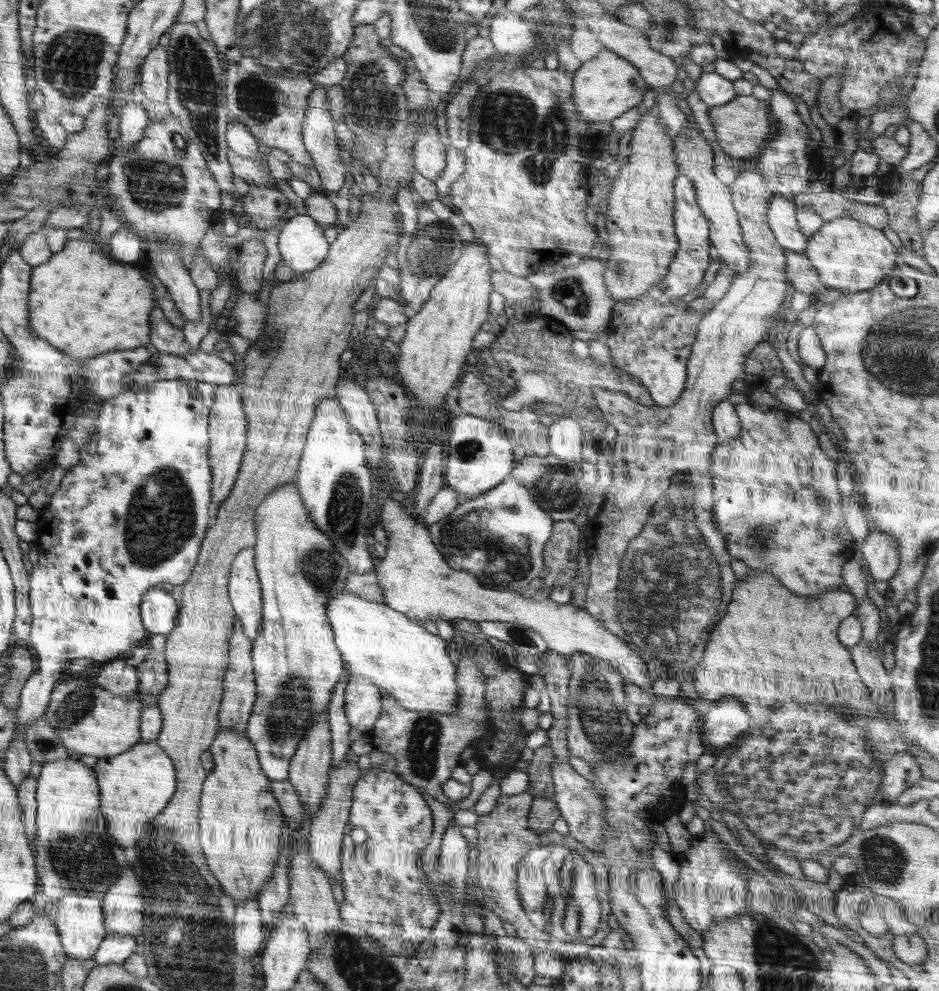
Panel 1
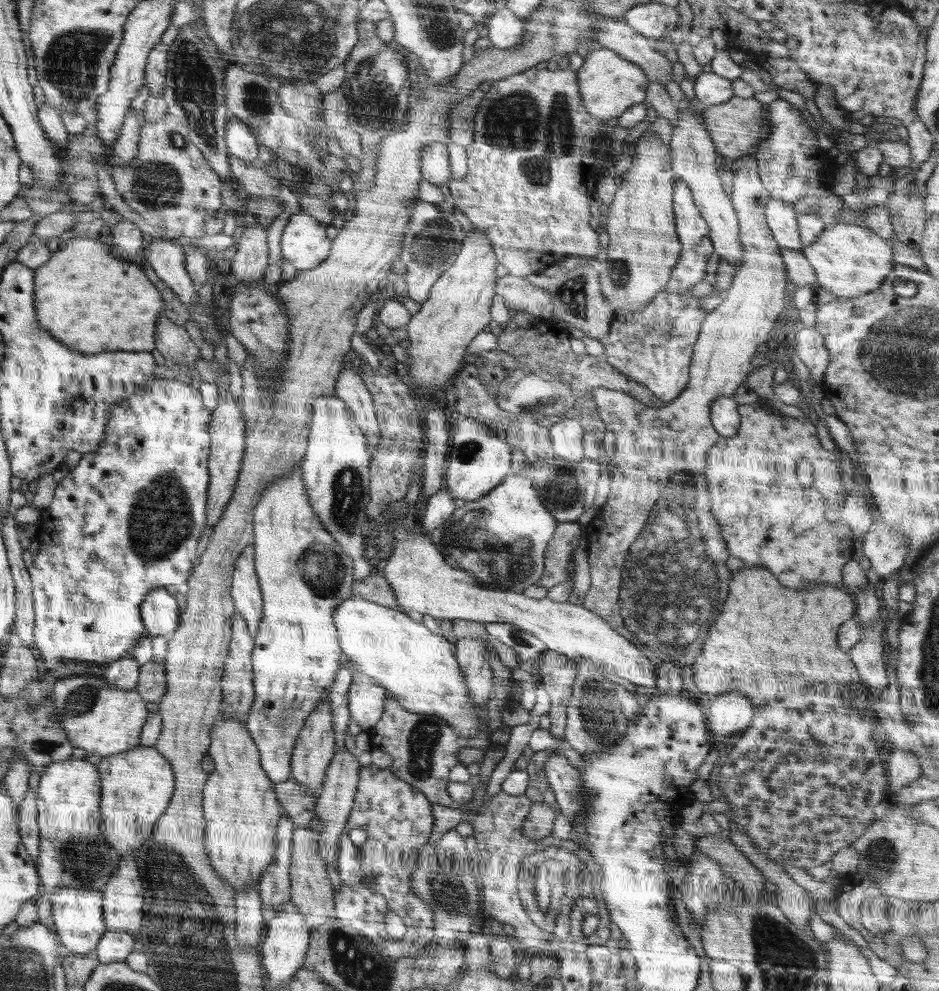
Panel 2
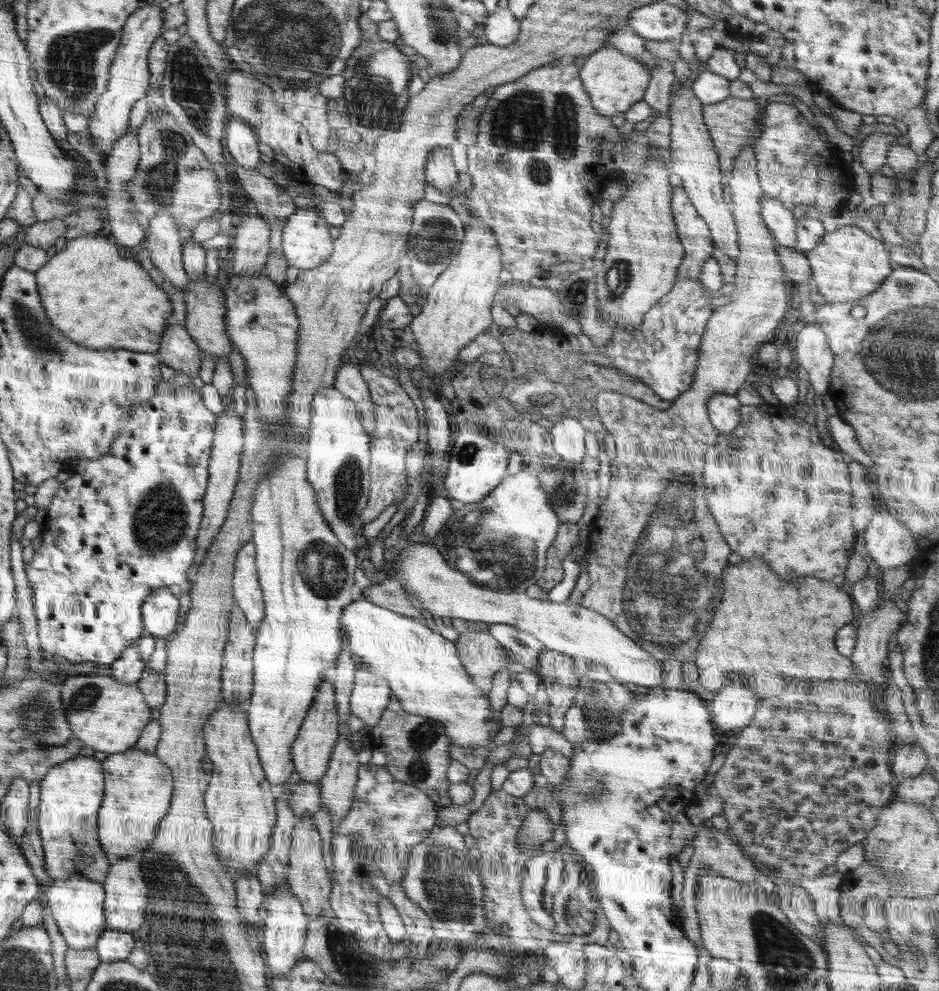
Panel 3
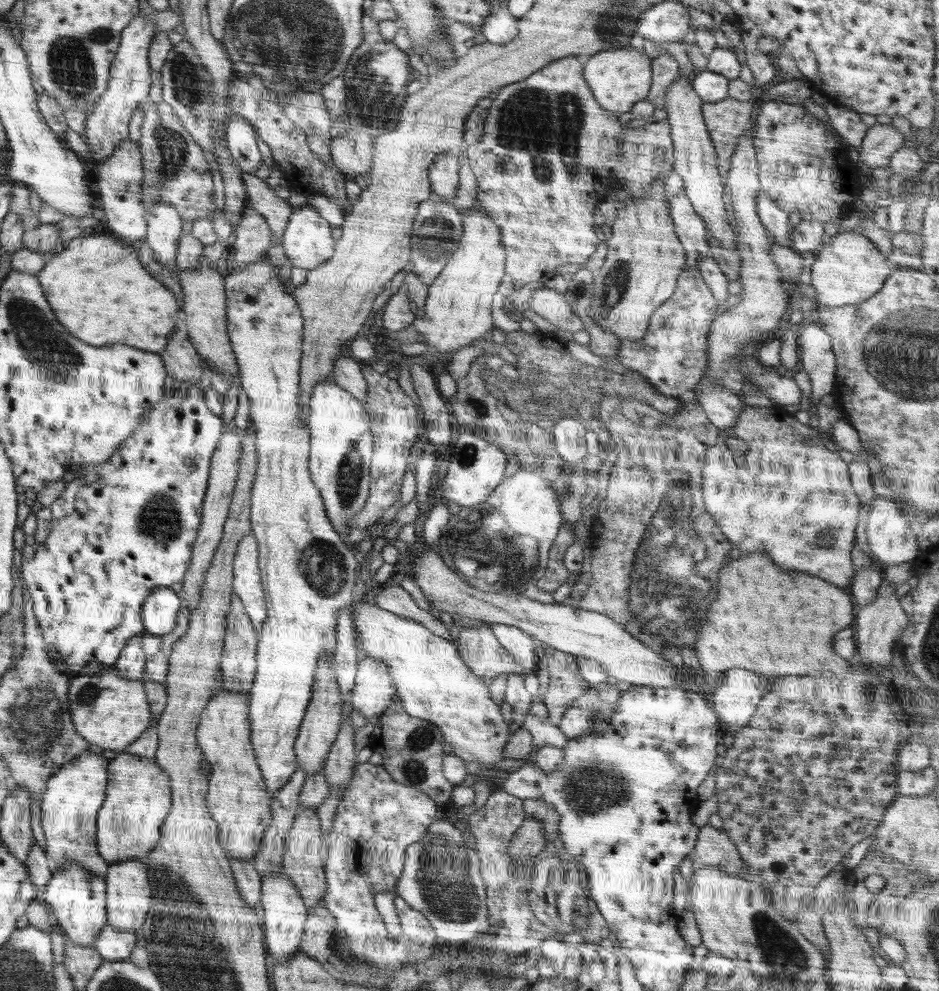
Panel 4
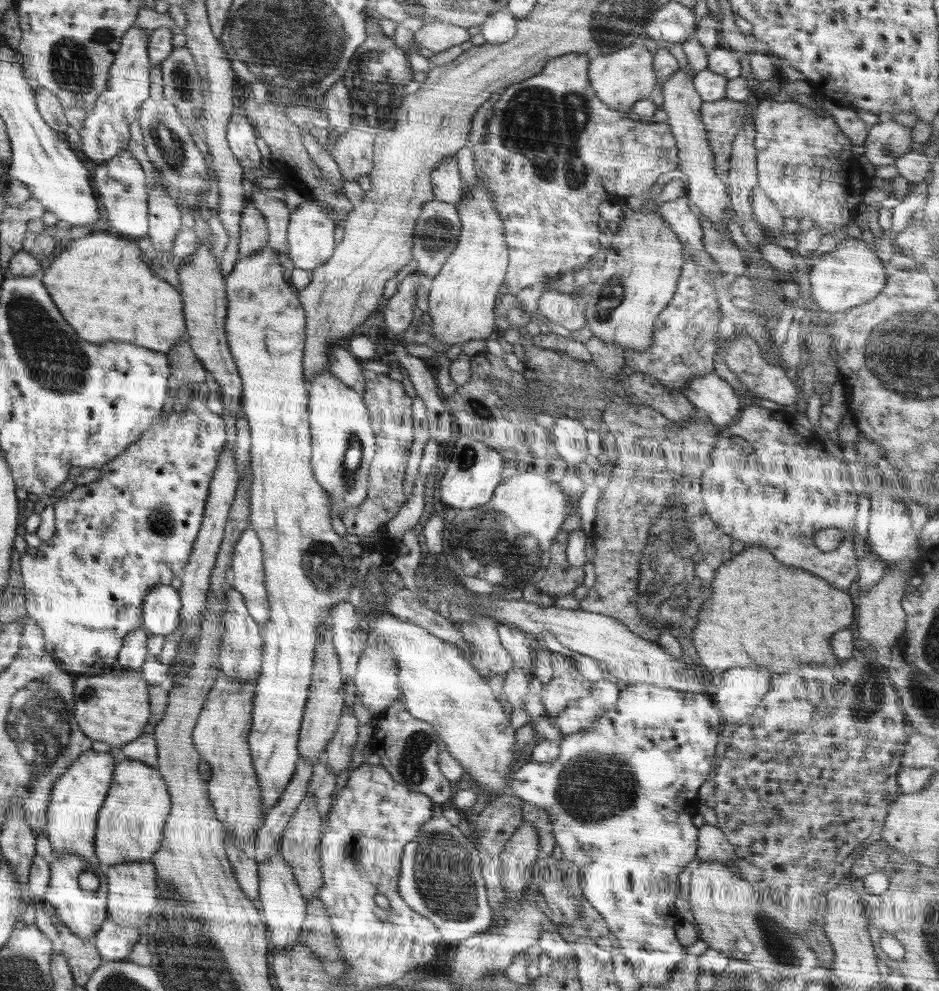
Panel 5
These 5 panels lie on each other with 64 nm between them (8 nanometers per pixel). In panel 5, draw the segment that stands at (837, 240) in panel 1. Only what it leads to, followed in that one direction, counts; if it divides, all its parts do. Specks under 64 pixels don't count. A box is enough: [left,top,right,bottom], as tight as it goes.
[809,235,886,314]

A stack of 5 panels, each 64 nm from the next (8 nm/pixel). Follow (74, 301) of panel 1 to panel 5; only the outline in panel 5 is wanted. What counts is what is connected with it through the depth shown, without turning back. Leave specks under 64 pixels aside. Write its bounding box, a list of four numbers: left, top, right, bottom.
[39,231,189,353]

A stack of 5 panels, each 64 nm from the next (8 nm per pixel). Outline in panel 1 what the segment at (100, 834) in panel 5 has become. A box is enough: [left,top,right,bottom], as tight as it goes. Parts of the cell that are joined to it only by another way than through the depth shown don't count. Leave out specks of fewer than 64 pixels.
[94,741,177,848]

